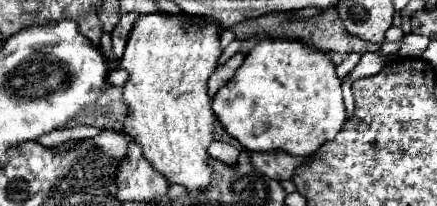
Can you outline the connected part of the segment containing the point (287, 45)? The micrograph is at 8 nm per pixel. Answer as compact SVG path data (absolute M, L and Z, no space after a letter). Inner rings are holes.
M260 41L246 55L244 63L234 75L234 81L226 83L212 99L212 111L220 125L232 135L246 151L284 151L288 155L312 155L326 141L332 141L346 121L346 107L342 99L340 79L328 53L310 51L310 47L298 41Z

